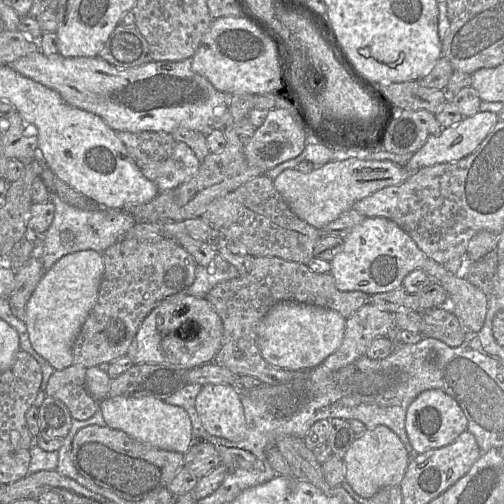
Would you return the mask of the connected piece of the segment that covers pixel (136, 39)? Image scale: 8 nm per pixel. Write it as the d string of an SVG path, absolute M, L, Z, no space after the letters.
M118 25L97 56L117 68L141 66L151 61L148 43L134 25Z

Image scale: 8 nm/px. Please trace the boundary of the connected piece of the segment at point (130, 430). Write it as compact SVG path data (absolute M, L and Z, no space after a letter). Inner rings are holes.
M106 397L99 402L99 410L107 427L121 430L157 449L185 454L193 443L192 426L187 412L182 407L169 405L154 397Z

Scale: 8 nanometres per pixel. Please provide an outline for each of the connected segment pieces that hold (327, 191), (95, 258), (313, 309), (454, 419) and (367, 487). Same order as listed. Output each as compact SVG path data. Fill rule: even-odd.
M349 158L315 166L308 173L296 168L286 169L273 180L273 184L297 217L316 229L322 229L350 210L357 201L384 187L399 185L411 174L403 166L390 161Z
M81 250L67 254L46 270L27 303L24 323L31 345L56 371L73 364L73 344L97 300L103 273L102 253L94 250Z
M283 301L272 306L257 327L257 345L272 366L294 372L318 367L334 353L344 338L346 319L327 308Z
M429 389L420 393L409 405L405 428L413 453L422 454L452 443L467 430L467 418L457 401L442 390Z
M378 425L358 435L343 457L345 481L363 498L371 498L381 489L399 486L403 480L411 455L400 438L391 429Z

